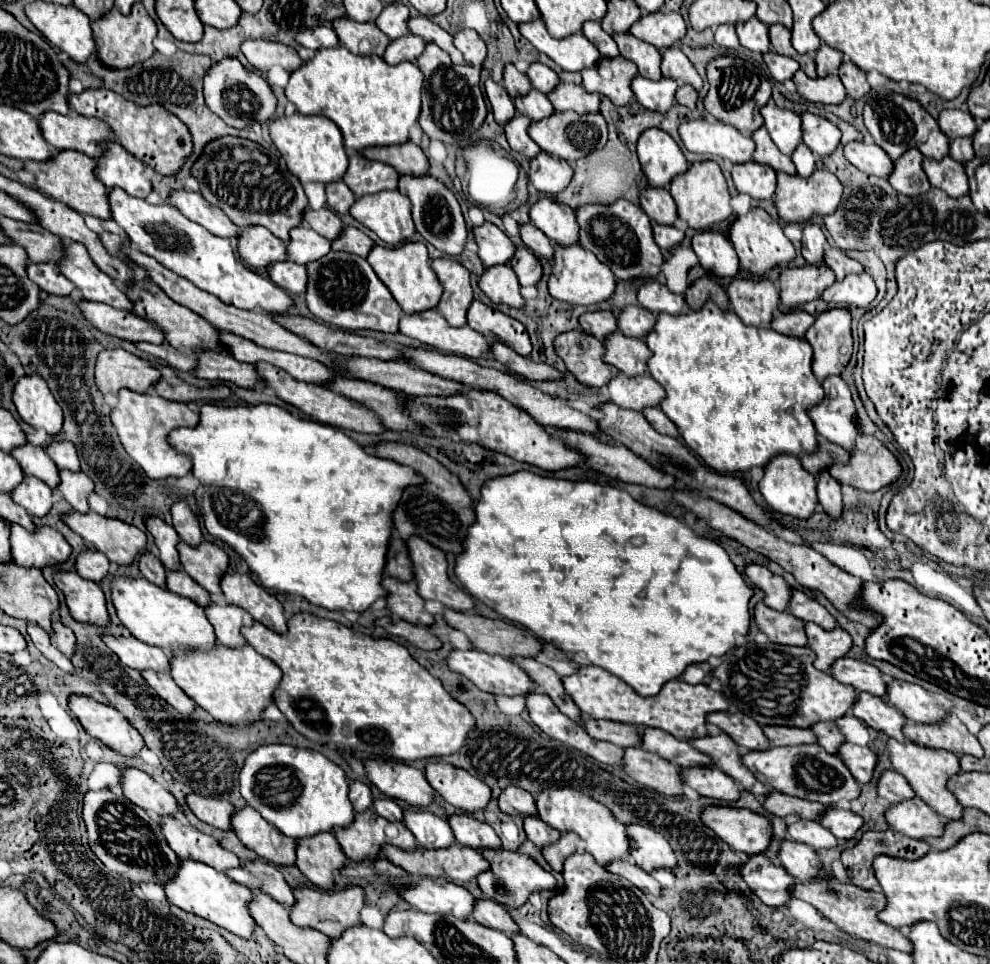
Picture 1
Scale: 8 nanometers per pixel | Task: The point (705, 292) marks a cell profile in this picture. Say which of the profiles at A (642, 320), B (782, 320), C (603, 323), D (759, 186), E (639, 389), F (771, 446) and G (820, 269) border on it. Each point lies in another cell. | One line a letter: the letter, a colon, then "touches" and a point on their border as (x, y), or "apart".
A: apart
B: apart
C: apart
D: apart
E: apart
F: touches (706, 303)
G: apart

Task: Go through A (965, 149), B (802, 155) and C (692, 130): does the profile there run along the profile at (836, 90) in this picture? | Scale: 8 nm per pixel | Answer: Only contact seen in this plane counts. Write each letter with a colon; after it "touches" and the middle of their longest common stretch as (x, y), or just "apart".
A: apart
B: apart
C: apart

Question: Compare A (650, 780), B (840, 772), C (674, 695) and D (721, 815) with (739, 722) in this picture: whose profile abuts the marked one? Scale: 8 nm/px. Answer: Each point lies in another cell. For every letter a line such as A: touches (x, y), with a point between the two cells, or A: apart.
A: apart
B: touches (757, 749)
C: touches (713, 711)
D: apart

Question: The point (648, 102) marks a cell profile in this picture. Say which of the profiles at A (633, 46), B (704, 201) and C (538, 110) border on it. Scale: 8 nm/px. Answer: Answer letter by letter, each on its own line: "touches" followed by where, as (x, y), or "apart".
A: touches (649, 79)
B: apart
C: apart

